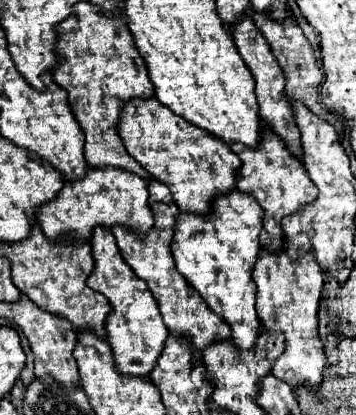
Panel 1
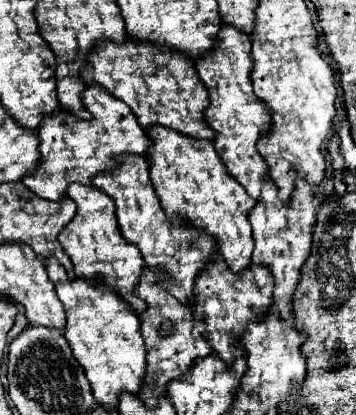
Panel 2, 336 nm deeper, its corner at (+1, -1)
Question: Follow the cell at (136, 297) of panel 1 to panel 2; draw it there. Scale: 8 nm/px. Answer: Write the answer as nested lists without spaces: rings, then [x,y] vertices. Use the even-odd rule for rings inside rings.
[[[83,184],[67,186],[67,196],[77,204],[77,214],[61,230],[57,240],[61,242],[63,250],[71,258],[74,273],[87,280],[95,280],[97,276],[103,276],[105,284],[107,286],[111,284],[111,288],[125,302],[129,302],[137,314],[141,314],[147,306],[139,296],[135,296],[135,286],[137,286],[139,274],[143,272],[145,262],[137,246],[123,238],[119,224],[117,224],[117,216],[115,216],[115,202],[99,188],[83,186]]]

